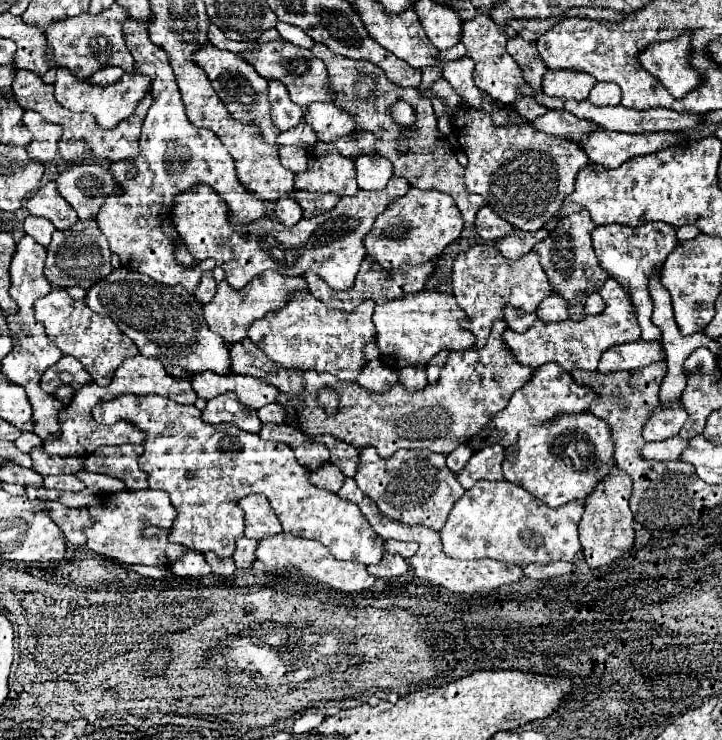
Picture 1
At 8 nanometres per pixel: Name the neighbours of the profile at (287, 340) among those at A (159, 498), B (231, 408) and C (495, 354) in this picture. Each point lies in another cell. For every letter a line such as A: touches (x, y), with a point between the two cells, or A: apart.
A: apart
B: apart
C: touches (331, 374)

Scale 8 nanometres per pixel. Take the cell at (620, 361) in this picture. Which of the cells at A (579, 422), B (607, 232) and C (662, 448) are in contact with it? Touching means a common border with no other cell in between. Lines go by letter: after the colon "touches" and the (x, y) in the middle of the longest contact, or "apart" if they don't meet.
A: apart
B: touches (650, 340)
C: apart

